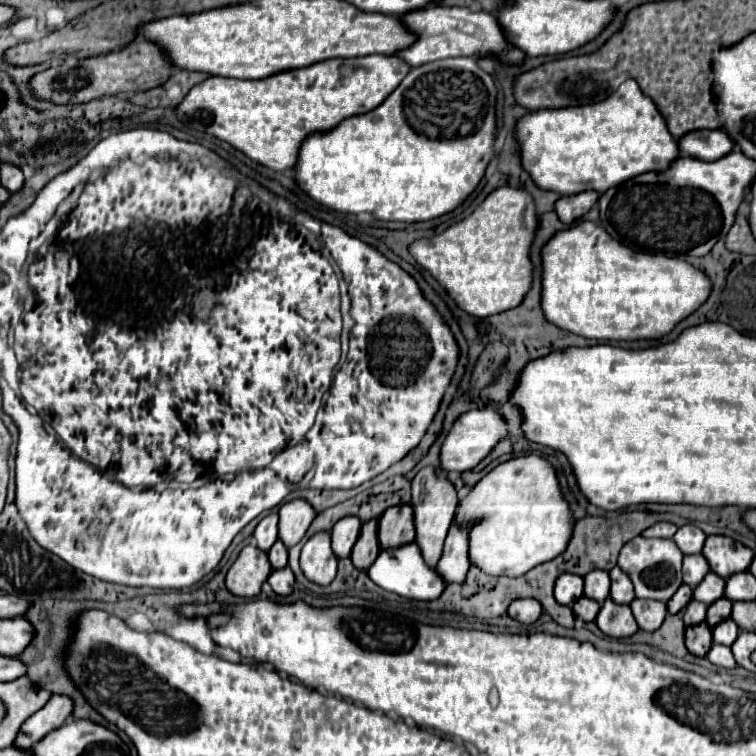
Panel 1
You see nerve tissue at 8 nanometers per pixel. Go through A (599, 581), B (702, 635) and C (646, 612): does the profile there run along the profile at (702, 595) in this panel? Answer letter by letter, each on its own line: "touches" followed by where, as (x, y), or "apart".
A: apart
B: apart
C: apart

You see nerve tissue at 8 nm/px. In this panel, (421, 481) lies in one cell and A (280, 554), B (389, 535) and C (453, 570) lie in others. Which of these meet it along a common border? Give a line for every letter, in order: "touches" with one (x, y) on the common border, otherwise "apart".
A: apart
B: touches (413, 521)
C: touches (443, 545)

